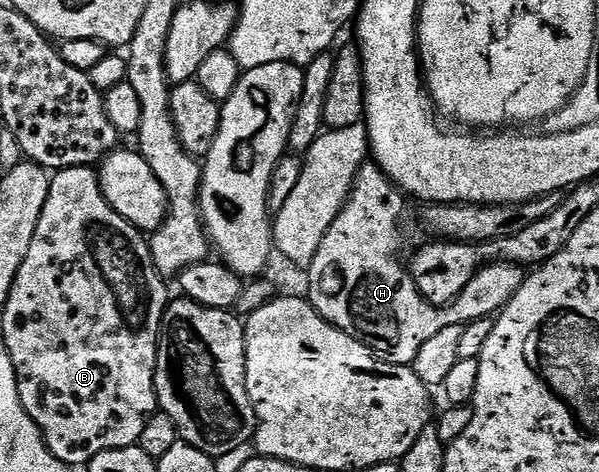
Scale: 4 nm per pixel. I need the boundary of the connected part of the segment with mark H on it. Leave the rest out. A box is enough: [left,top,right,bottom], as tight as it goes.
[308,165,524,365]

